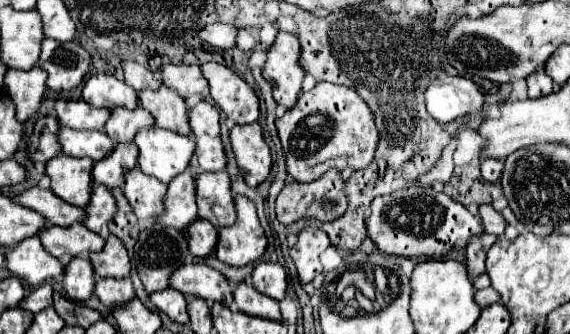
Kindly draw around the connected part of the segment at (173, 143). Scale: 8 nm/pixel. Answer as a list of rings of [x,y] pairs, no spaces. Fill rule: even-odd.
[[[156,126],[140,130],[134,144],[140,150],[138,168],[164,184],[170,184],[182,170],[186,170],[196,150],[188,136]]]

